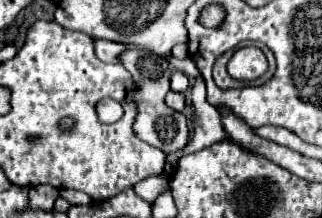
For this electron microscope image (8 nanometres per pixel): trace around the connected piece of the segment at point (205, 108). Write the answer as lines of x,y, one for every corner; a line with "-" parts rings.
196,77
194,79
194,87
192,87
192,105
196,109
196,117
194,117
194,125
198,125
198,129
194,131
190,143
184,145
184,149
174,151
166,157
166,171
174,169
178,165
178,159
188,155
188,153
196,153
204,147
208,147
210,143
220,143
224,139
232,141
228,137
228,133
224,131
224,125
220,121
220,113
218,109
214,109
208,101
206,101
206,87
204,87
204,79

